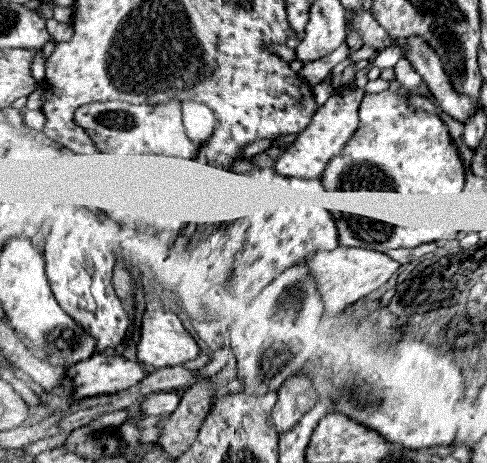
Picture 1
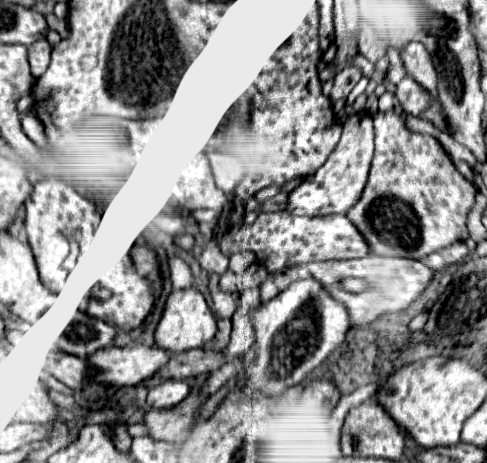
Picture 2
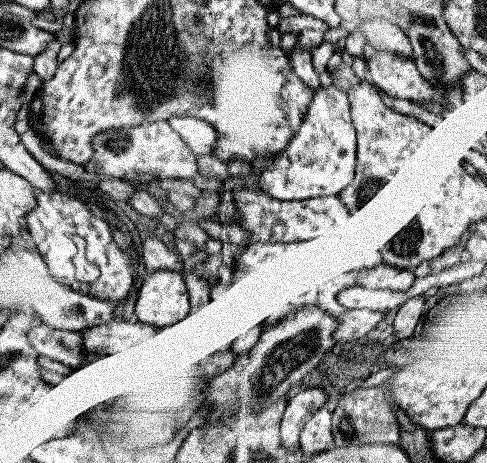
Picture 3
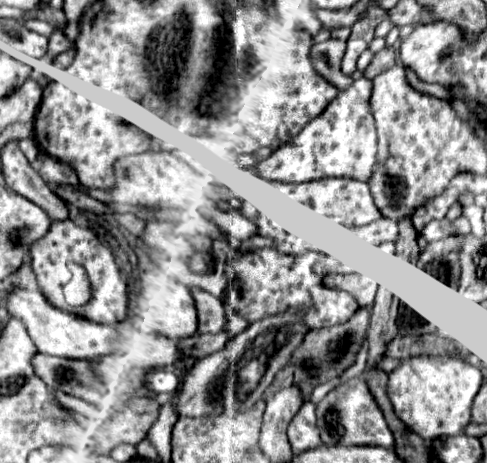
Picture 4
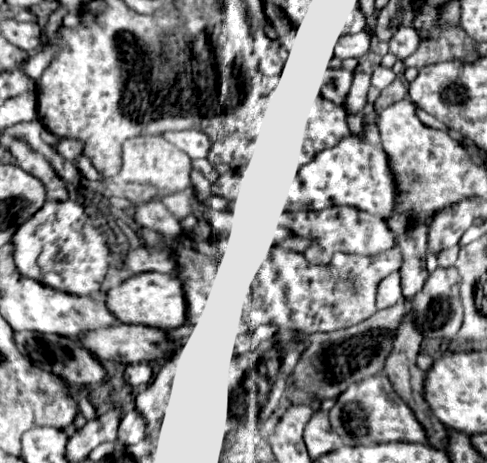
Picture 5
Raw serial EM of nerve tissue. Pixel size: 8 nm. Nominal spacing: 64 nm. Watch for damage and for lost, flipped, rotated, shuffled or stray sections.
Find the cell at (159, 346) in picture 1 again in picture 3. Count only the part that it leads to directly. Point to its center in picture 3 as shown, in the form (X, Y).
(163, 301)

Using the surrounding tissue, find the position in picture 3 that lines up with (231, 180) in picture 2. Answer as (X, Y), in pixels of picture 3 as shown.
(201, 146)

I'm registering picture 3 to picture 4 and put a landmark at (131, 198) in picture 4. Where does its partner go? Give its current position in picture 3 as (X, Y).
(123, 170)

